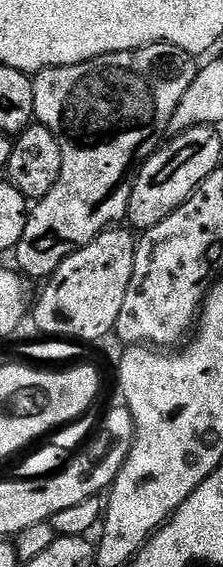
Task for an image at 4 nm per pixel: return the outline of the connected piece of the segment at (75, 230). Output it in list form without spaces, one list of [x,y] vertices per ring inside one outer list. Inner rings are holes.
[[[157,42],[139,50],[105,54],[104,56],[93,58],[80,64],[51,66],[49,70],[38,71],[34,78],[34,117],[41,125],[48,127],[58,137],[62,167],[60,168],[60,176],[56,180],[52,192],[48,192],[48,196],[37,199],[29,207],[27,223],[24,226],[24,234],[16,247],[16,255],[18,254],[17,269],[27,279],[33,280],[33,278],[39,278],[39,280],[45,280],[49,278],[54,273],[54,269],[68,256],[72,256],[77,250],[84,248],[89,242],[99,238],[105,230],[111,229],[115,224],[121,223],[118,221],[123,221],[126,218],[128,200],[132,196],[132,188],[134,187],[130,177],[132,171],[135,169],[136,163],[139,161],[138,154],[142,154],[141,156],[149,155],[151,152],[157,150],[163,139],[167,137],[168,131],[170,130],[172,112],[176,112],[176,108],[180,108],[180,100],[184,100],[184,92],[188,92],[188,88],[192,88],[192,80],[198,75],[200,66],[199,63],[196,64],[194,62],[197,62],[195,55],[184,52],[167,42]]]

